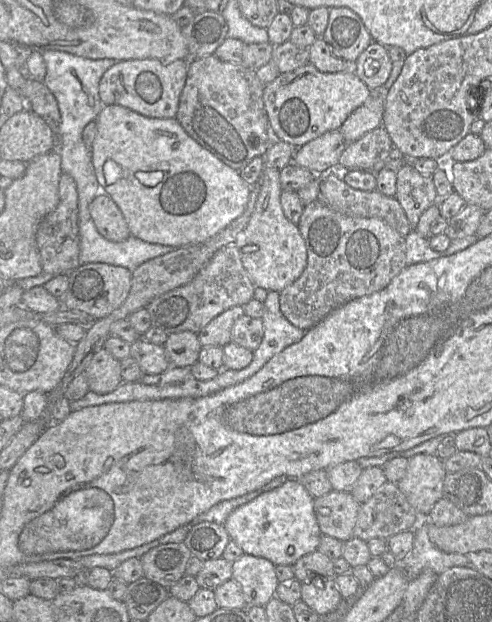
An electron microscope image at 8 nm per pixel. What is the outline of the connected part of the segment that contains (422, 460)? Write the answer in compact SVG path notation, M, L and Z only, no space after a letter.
M417 454L408 459L405 476L397 483L410 505L422 519L427 519L434 505L443 498L443 483L447 474L443 461L435 454Z

